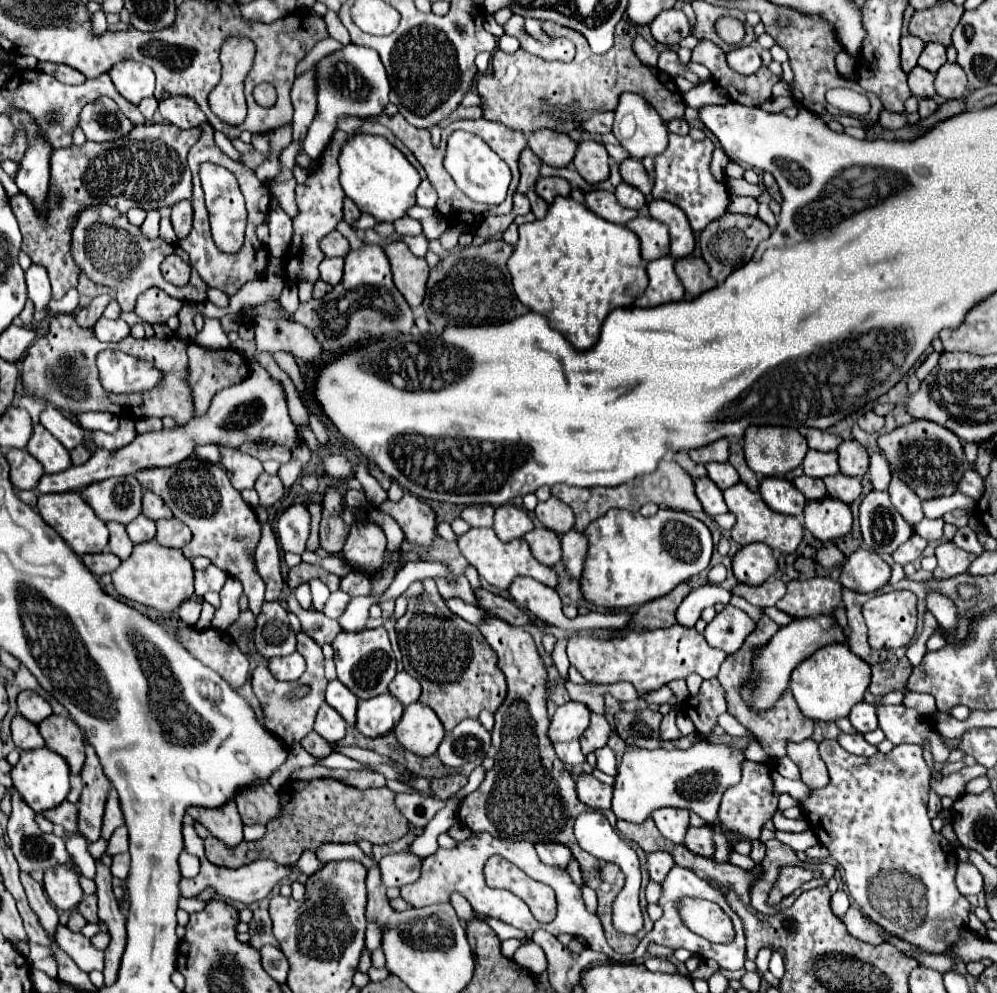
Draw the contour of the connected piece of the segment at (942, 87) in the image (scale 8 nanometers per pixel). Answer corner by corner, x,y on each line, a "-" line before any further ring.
944,63
936,73
936,93
944,99
960,99
968,89
966,73
958,63

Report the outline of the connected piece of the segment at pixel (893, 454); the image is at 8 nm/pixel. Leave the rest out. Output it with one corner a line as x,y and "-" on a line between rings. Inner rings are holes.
922,419
880,435
878,445
880,451
886,455
892,471
896,469
906,483
912,483
912,487
920,493
920,499
956,493
956,483
968,467
960,439
946,427

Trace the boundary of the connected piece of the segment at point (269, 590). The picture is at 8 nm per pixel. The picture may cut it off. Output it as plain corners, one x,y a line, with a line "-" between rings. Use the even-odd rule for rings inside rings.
264,523
262,527
262,539
254,551
254,559
258,573
266,583
266,601
276,601
280,597
284,579
280,573
280,551
276,533
270,523

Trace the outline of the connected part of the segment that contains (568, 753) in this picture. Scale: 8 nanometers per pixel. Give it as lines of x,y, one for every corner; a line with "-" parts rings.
572,741
572,743
558,743
558,745
554,745
554,749
556,749
556,755
560,757
560,761
562,761
564,765
574,767
574,765
586,763
586,757
582,755
578,741

